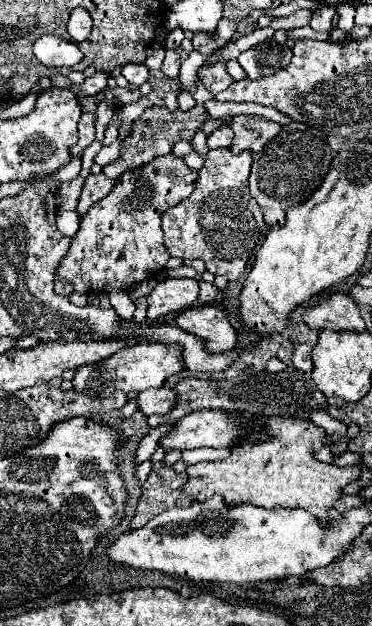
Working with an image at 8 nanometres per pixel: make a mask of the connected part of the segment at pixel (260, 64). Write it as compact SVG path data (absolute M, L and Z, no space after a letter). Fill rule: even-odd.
M267 39L243 51L237 61L245 69L249 79L259 79L285 69L291 63L291 49L287 45L275 43L273 39Z

